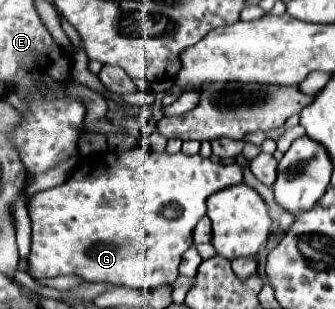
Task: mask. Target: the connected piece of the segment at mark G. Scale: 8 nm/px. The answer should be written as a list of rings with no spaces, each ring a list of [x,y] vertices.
[[[144,147],[96,155],[82,161],[62,185],[30,197],[32,249],[26,271],[34,279],[78,275],[90,283],[112,283],[136,289],[168,285],[178,275],[182,253],[192,245],[194,225],[206,215],[206,199],[238,183],[242,183],[242,167],[238,163],[212,163],[200,155],[154,153]]]

